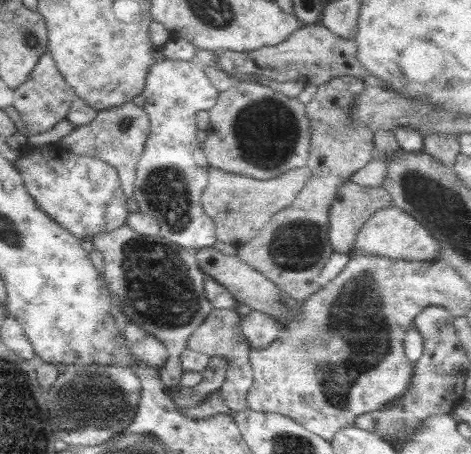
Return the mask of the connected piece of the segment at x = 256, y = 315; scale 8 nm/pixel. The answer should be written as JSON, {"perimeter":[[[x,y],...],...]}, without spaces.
{"perimeter":[[[251,310],[245,318],[241,318],[240,329],[253,349],[262,349],[267,348],[279,336],[280,322],[257,311]]]}

